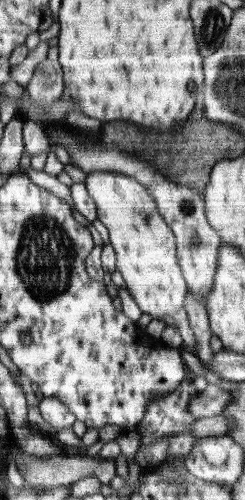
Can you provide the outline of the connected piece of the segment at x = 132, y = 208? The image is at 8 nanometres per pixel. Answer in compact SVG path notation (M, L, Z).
M115 172L87 174L85 188L95 202L97 220L109 230L109 243L116 251L116 270L121 272L131 297L142 313L177 327L183 339L182 347L196 354L194 330L187 321L185 287L188 285L181 275L177 239L158 212L157 203L141 182Z

